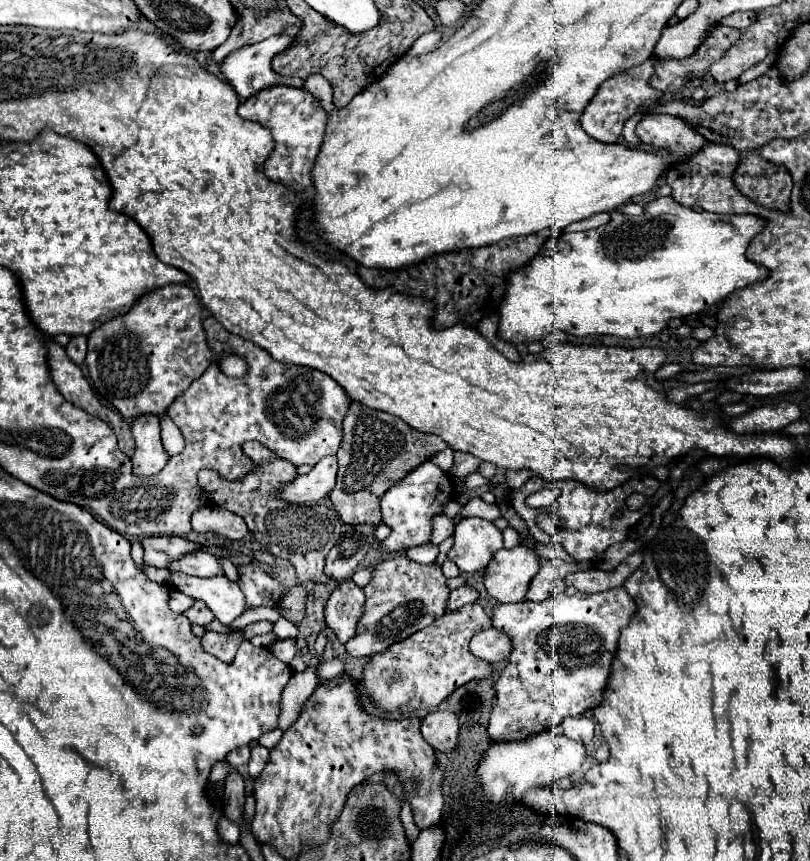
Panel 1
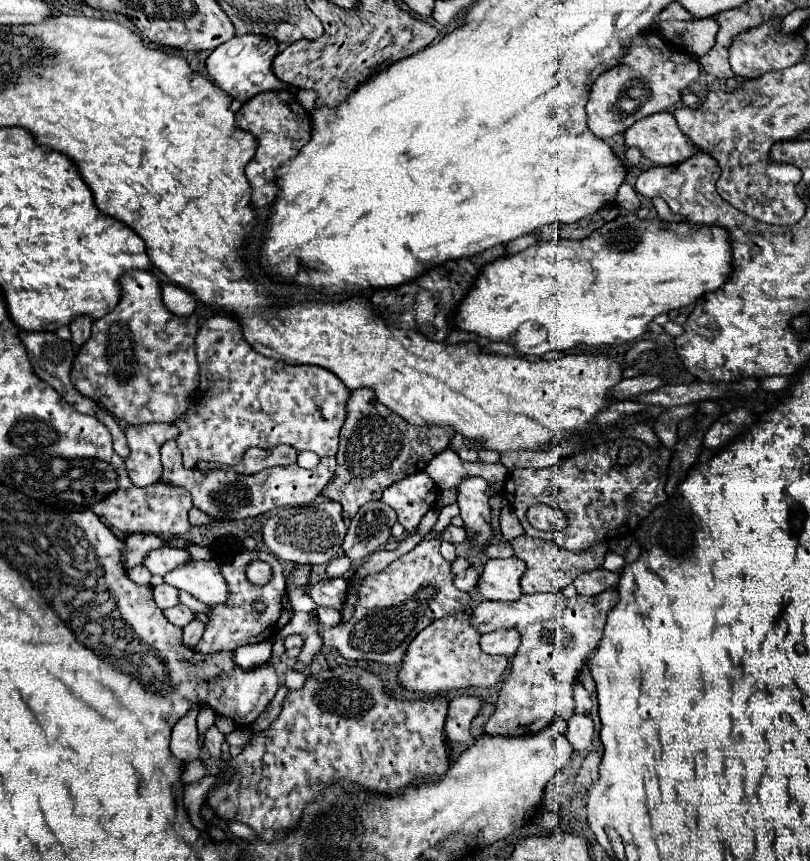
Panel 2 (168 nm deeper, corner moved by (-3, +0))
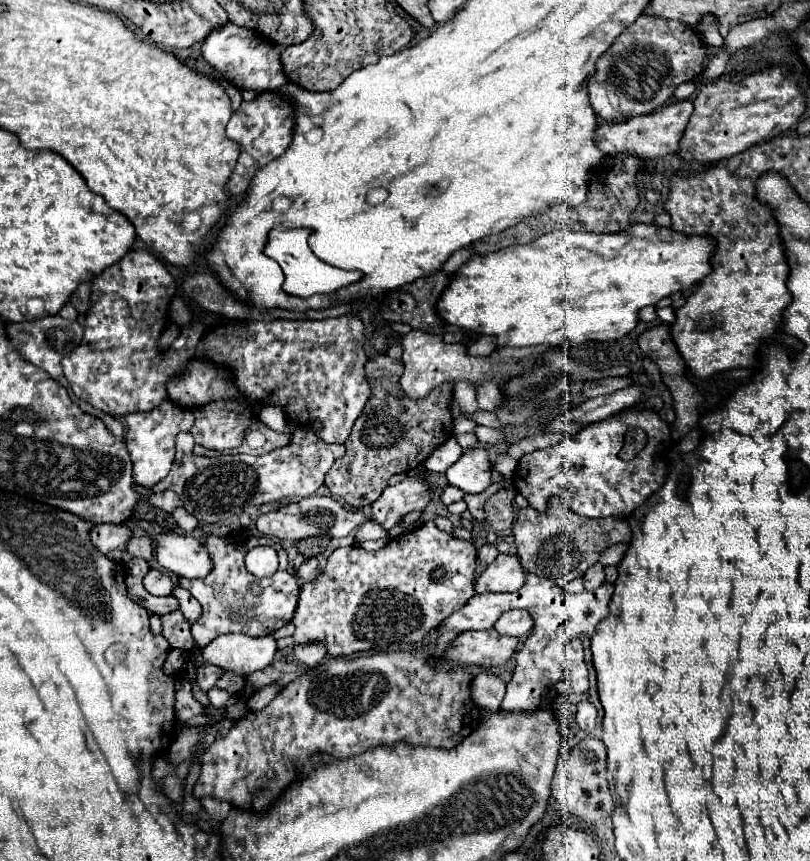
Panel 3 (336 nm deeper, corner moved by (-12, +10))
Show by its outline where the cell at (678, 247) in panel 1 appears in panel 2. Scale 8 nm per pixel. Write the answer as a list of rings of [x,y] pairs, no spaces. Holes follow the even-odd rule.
[[[620,214],[618,218],[606,222],[602,228],[594,230],[590,236],[582,238],[582,240],[546,240],[546,242],[538,242],[532,248],[518,252],[518,254],[510,254],[506,258],[494,260],[488,266],[484,266],[480,270],[480,276],[476,278],[476,288],[472,288],[472,292],[468,292],[468,300],[464,300],[464,304],[460,304],[460,316],[456,316],[456,320],[460,320],[460,324],[456,324],[462,330],[468,332],[476,332],[480,336],[490,338],[492,342],[508,342],[512,346],[516,346],[516,332],[524,322],[536,322],[546,330],[546,340],[540,342],[538,346],[532,348],[524,348],[520,352],[530,354],[530,356],[544,356],[550,350],[570,350],[578,344],[588,344],[588,346],[602,346],[602,344],[620,344],[622,342],[632,342],[636,338],[640,338],[642,334],[648,332],[648,324],[660,316],[660,314],[668,314],[670,310],[678,310],[684,308],[688,304],[694,304],[696,300],[700,300],[706,292],[714,292],[718,288],[722,288],[728,278],[732,276],[732,268],[734,268],[734,258],[732,258],[732,242],[730,242],[730,234],[720,228],[720,226],[692,226],[688,228],[686,222],[664,222],[660,218],[652,218],[652,220],[640,220],[636,218],[636,214]]]

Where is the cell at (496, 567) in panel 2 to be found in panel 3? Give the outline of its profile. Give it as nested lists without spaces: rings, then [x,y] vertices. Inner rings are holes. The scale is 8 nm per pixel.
[[[499,554],[475,580],[475,594],[483,592],[517,592],[525,584],[525,574],[519,558]]]

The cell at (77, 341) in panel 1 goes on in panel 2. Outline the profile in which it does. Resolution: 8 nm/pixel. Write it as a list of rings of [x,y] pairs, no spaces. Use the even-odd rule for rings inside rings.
[[[80,318],[80,320],[74,320],[72,324],[70,324],[70,332],[72,332],[72,342],[74,344],[78,344],[78,346],[82,346],[86,340],[88,340],[88,336],[90,336],[90,328],[92,328],[92,320],[88,320],[88,318]]]

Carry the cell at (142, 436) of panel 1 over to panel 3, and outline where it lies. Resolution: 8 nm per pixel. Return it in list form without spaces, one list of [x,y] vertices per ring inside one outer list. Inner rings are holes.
[[[163,400],[157,408],[149,412],[135,412],[125,416],[127,432],[125,432],[125,444],[129,450],[129,456],[133,460],[133,480],[139,486],[151,488],[159,480],[163,480],[173,464],[175,458],[175,436],[179,432],[189,432],[193,426],[193,412],[171,402]]]

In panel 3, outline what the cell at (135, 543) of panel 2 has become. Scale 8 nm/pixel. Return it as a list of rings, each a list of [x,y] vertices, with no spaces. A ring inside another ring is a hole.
[[[99,524],[89,532],[93,546],[113,562],[125,562],[125,542],[131,538],[131,530],[123,524]]]

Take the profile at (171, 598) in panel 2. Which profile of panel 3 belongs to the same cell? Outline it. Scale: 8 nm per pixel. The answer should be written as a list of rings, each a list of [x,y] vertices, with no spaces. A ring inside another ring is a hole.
[[[149,570],[143,578],[143,586],[153,596],[169,596],[175,584],[165,570]]]

